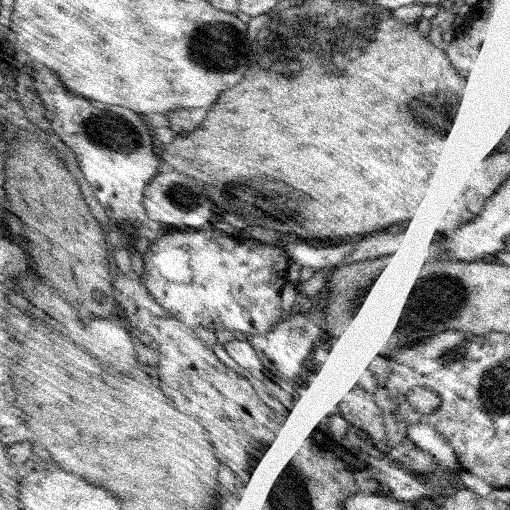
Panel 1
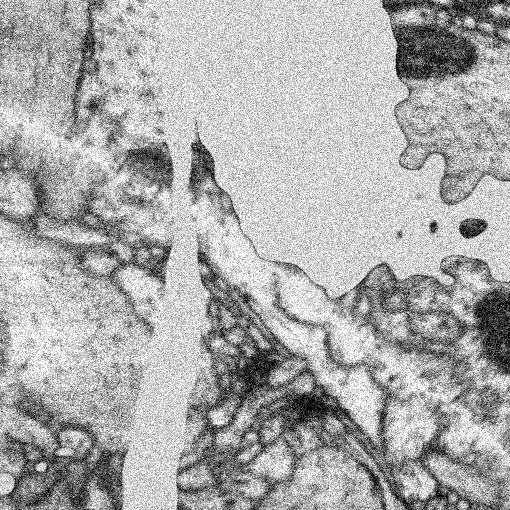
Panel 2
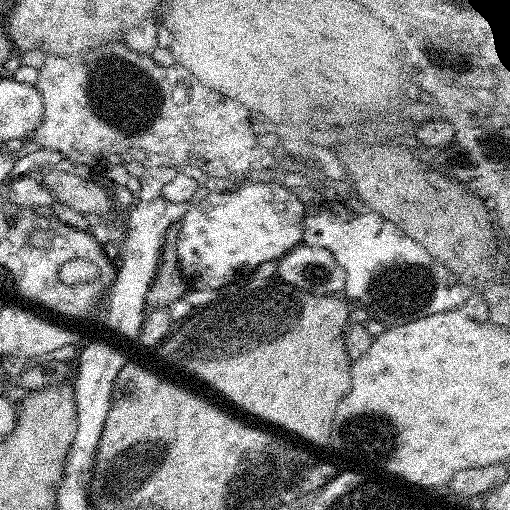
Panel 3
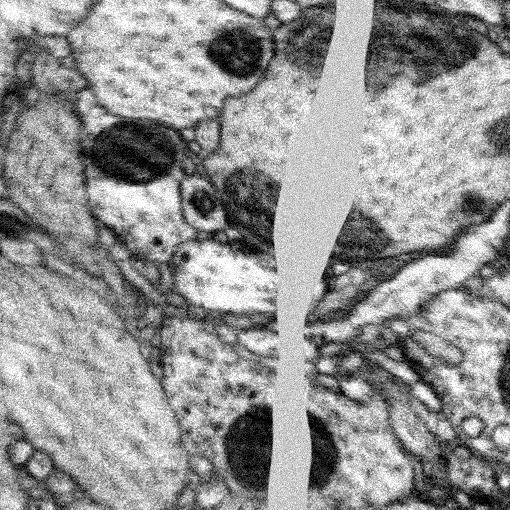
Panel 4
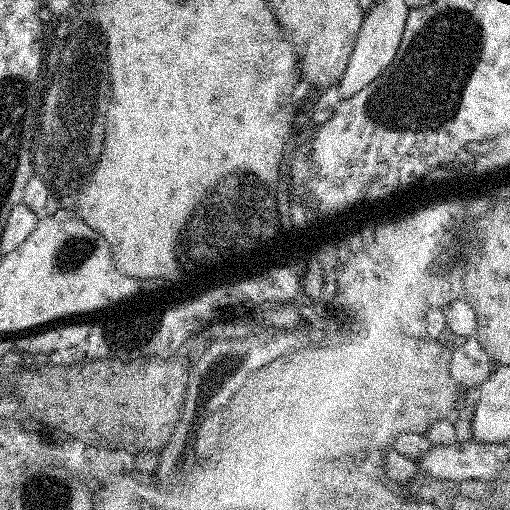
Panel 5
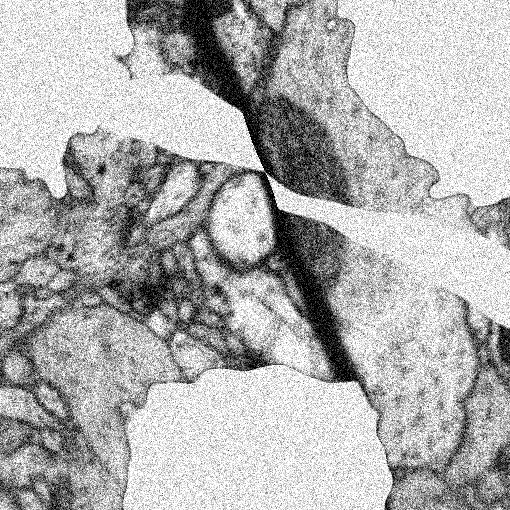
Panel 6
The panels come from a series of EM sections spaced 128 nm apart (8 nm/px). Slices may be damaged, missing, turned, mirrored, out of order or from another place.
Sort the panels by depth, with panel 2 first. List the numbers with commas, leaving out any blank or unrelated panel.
2, 6, 5, 4, 3, 1

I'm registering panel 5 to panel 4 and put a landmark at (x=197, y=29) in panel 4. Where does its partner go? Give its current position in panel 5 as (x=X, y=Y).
(x=32, y=291)

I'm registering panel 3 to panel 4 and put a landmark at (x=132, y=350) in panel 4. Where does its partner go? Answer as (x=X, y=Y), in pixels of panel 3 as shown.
(x=277, y=126)

